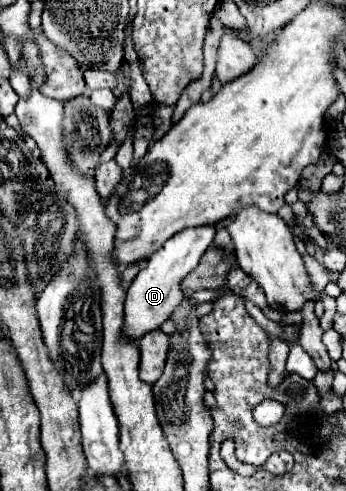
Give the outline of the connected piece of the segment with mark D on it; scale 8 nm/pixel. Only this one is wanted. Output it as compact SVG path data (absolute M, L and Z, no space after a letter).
M214 225L184 229L172 235L164 243L164 247L160 247L156 253L152 253L146 259L144 269L140 269L140 273L128 287L126 305L124 305L124 335L126 337L132 337L132 339L142 337L144 333L160 327L176 311L176 307L186 299L186 295L180 291L180 283L198 265L202 253L212 245L214 235L216 235Z

